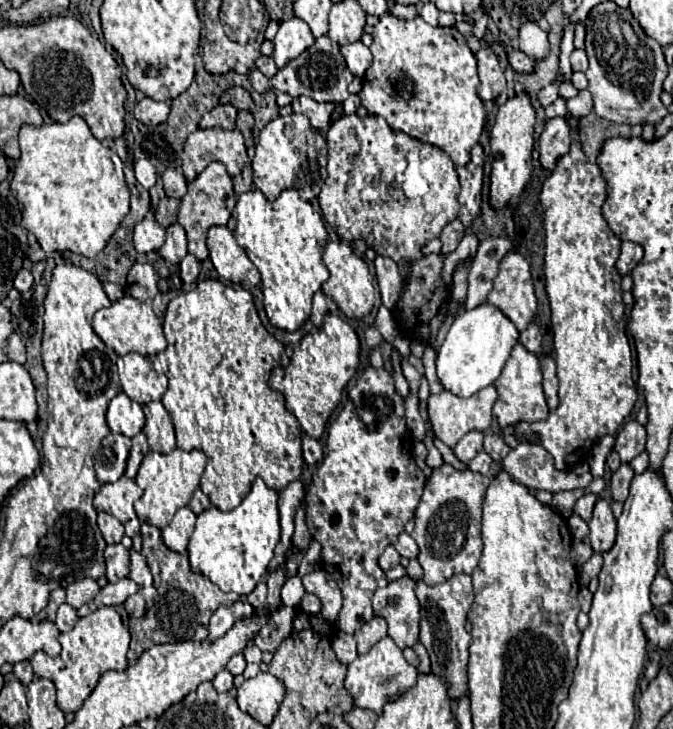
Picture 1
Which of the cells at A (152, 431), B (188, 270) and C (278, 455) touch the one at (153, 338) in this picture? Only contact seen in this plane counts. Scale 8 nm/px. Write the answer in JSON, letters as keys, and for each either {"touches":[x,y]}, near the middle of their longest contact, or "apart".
{"A":"apart","B":"apart","C":{"touches":[164,337]}}

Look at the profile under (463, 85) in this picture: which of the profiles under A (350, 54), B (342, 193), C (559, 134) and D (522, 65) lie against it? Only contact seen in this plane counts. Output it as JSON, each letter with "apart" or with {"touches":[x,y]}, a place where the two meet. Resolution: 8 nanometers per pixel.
{"A":{"touches":[371,61]},"B":{"touches":[415,137]},"C":"apart","D":"apart"}

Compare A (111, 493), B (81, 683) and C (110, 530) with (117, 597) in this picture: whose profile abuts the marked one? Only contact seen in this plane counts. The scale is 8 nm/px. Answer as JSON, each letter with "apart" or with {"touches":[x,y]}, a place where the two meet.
{"A":"apart","B":{"touches":[108,605]},"C":"apart"}

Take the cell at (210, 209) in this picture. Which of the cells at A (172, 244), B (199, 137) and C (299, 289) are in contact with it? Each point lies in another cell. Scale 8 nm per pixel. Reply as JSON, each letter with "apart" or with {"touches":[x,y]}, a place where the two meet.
{"A":{"touches":[185,234]},"B":{"touches":[210,163]},"C":{"touches":[235,205]}}

